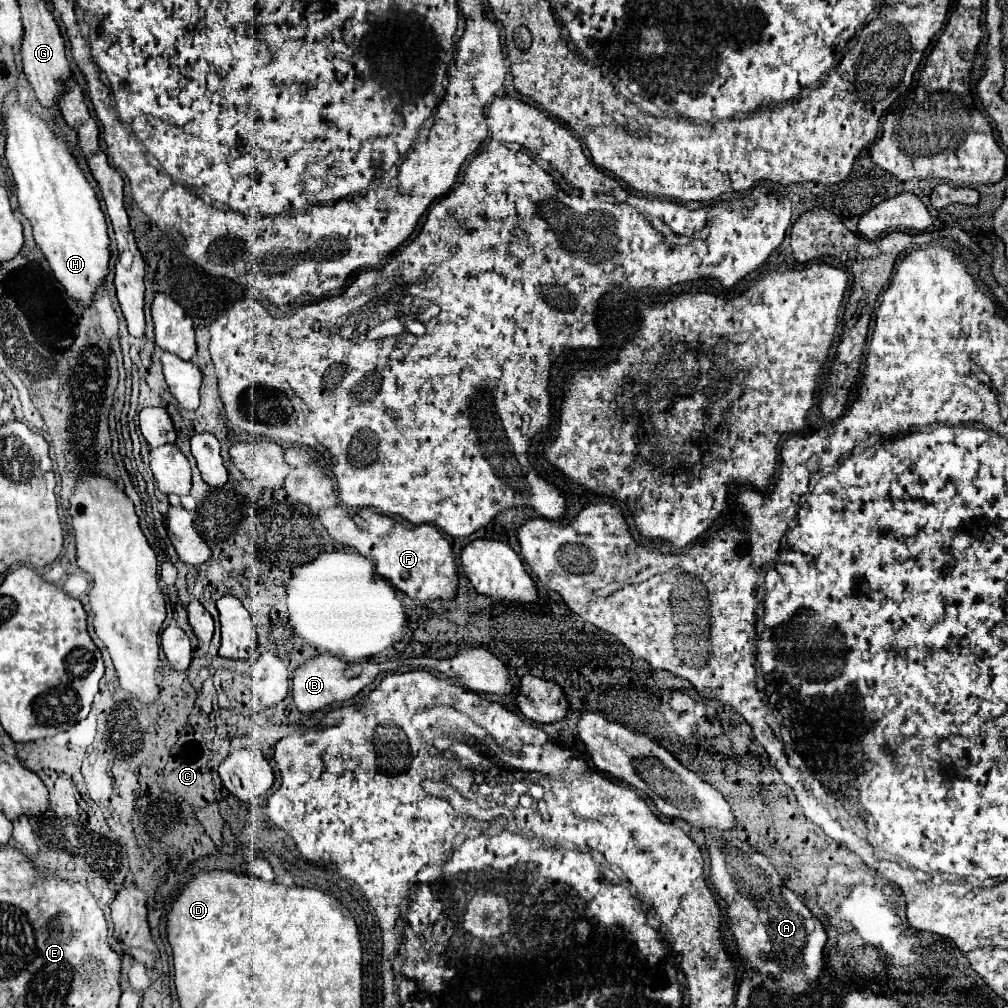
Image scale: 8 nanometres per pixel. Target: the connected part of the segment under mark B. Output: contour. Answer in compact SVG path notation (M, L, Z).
M320 654L316 658L310 658L308 662L304 662L302 666L298 666L294 670L294 678L292 678L294 704L298 706L300 712L314 712L314 710L320 710L332 702L350 700L362 688L366 688L379 673L395 671L395 666L390 661L386 663L360 662L360 664L350 666L348 662L342 662L332 654Z

